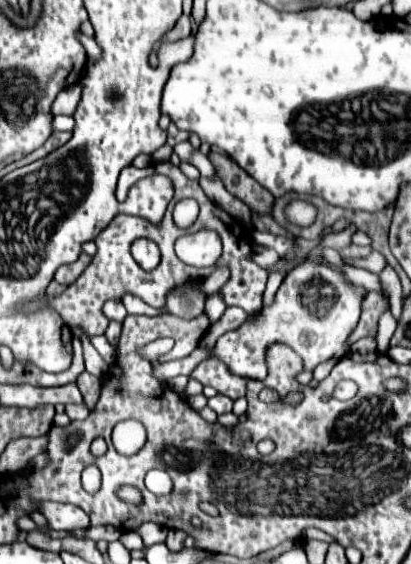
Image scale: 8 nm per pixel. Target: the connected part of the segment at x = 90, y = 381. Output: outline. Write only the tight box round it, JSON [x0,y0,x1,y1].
[78,371,102,411]

